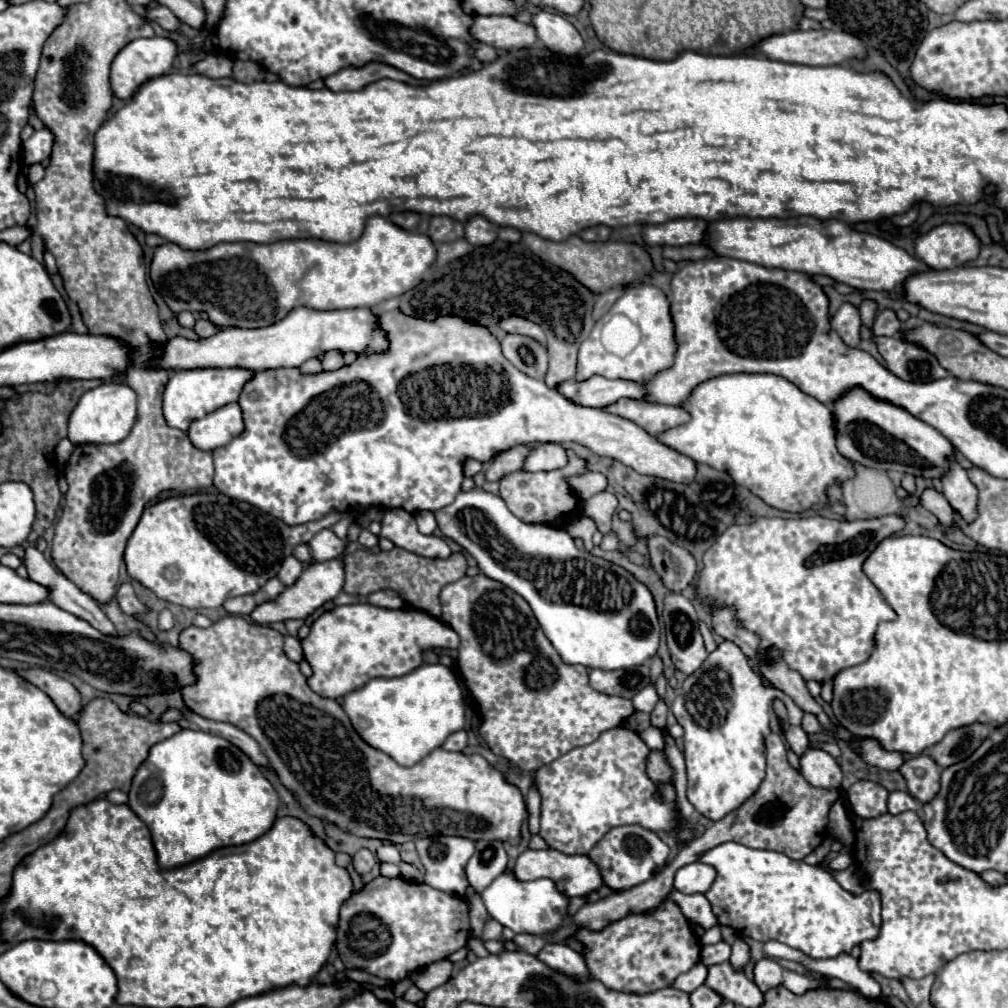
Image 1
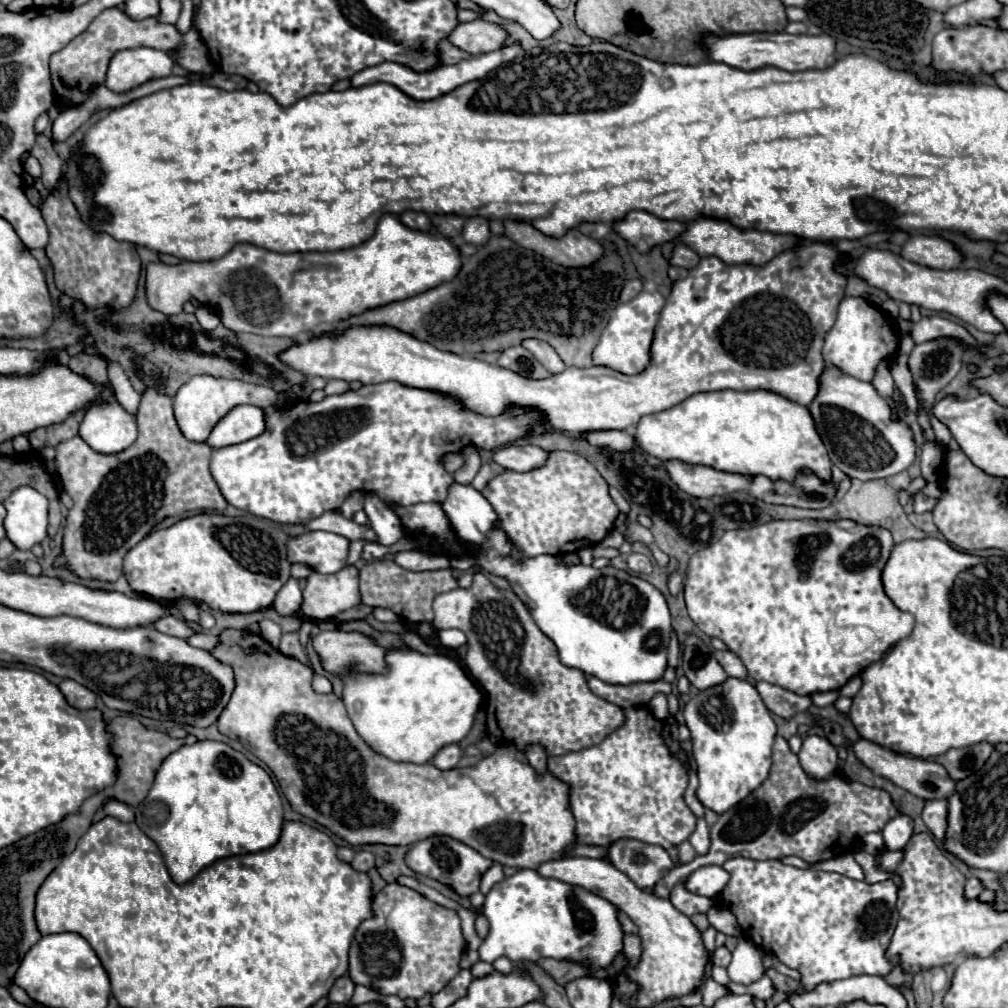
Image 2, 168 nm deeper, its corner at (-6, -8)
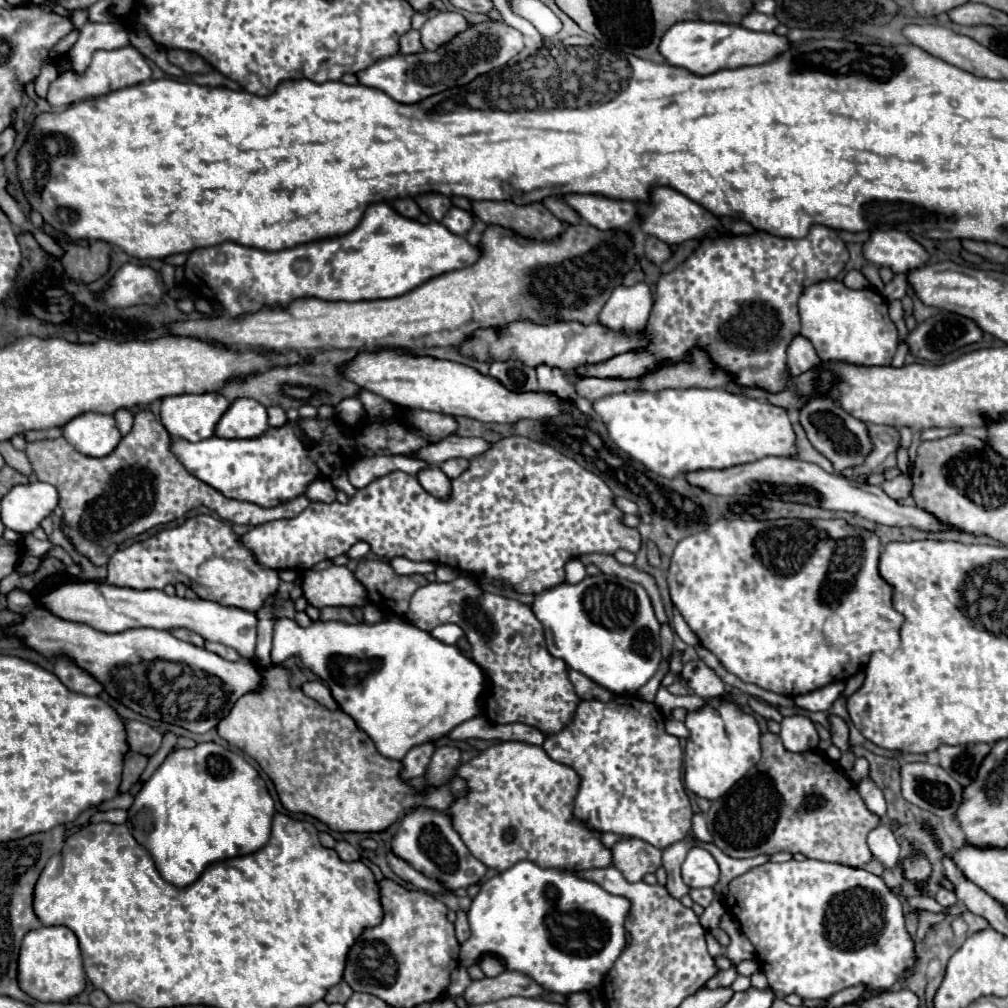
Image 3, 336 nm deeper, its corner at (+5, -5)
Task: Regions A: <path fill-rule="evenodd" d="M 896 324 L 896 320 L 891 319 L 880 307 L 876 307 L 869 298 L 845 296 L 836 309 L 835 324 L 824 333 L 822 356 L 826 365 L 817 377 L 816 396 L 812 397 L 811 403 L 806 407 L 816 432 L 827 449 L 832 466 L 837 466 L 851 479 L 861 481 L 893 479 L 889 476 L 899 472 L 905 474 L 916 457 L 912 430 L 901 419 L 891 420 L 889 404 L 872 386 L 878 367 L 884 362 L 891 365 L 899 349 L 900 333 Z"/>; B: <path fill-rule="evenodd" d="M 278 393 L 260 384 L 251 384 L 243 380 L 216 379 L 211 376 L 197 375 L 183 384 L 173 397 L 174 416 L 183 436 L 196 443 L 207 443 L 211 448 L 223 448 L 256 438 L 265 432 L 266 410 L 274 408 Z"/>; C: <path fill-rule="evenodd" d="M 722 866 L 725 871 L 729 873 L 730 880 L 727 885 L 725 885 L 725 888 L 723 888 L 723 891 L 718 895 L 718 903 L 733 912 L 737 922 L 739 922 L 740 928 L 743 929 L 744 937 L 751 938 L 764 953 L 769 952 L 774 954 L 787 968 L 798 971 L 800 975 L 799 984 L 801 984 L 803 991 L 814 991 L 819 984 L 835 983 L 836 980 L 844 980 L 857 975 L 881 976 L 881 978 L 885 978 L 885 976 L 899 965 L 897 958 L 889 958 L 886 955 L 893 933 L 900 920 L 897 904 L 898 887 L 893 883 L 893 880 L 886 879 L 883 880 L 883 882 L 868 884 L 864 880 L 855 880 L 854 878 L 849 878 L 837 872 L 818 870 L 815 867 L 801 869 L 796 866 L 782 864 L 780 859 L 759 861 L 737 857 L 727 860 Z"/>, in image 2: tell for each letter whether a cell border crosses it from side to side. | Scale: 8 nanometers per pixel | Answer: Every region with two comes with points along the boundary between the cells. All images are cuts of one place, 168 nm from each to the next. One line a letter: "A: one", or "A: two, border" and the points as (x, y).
A: two, border (826, 365), (833, 364), (846, 373), (864, 382), (871, 383)
B: two, border (265, 411), (261, 407), (250, 403), (240, 403), (233, 407), (214, 426), (206, 442)
C: one

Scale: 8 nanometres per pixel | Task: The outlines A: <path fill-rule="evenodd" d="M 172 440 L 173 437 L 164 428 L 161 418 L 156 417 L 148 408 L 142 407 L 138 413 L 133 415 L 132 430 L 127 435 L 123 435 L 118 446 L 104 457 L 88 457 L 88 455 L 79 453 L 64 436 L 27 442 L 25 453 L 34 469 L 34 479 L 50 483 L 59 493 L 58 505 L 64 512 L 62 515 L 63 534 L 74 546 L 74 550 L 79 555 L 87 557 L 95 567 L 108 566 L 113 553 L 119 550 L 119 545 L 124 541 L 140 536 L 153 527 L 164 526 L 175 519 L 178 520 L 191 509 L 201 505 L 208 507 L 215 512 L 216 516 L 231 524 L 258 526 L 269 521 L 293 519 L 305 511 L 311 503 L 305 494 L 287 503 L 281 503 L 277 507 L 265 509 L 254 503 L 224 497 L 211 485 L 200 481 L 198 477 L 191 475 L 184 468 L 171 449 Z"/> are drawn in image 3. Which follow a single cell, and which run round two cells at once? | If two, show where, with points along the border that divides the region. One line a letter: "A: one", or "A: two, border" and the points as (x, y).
A: one

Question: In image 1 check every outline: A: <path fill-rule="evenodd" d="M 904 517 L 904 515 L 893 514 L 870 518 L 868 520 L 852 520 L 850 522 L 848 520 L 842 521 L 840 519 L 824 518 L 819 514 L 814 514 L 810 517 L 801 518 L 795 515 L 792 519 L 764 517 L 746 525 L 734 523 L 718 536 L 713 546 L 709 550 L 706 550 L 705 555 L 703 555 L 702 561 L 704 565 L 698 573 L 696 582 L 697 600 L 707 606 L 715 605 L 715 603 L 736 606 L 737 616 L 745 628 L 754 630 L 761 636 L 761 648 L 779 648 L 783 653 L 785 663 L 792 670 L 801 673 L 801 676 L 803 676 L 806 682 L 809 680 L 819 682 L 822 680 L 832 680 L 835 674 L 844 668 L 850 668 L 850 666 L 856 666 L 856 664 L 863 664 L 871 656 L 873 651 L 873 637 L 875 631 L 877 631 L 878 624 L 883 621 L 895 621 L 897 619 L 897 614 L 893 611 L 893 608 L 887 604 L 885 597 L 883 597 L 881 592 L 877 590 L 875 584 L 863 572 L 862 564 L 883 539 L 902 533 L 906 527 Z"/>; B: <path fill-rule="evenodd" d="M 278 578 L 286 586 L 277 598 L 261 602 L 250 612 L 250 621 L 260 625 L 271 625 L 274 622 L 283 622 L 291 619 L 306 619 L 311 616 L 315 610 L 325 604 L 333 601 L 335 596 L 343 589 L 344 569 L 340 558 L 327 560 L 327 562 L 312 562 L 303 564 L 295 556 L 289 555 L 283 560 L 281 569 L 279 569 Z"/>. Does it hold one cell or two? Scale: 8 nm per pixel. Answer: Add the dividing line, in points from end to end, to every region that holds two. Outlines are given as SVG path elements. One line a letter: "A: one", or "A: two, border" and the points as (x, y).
A: one
B: two, border (304, 565), (296, 580), (289, 586), (286, 586)

